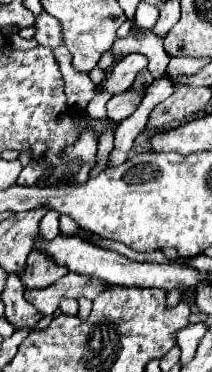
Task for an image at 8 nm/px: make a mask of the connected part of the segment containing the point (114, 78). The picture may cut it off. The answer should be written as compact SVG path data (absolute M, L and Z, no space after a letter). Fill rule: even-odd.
M140 53L126 55L112 71L112 75L94 87L94 91L108 91L108 93L124 93L136 79L136 75L148 65L148 59Z

